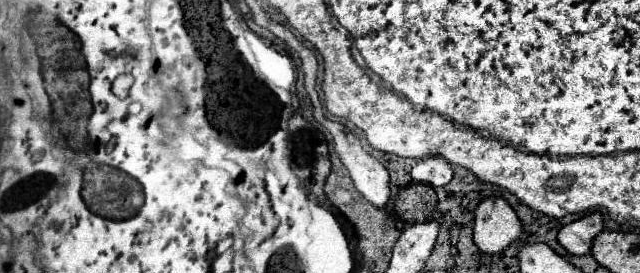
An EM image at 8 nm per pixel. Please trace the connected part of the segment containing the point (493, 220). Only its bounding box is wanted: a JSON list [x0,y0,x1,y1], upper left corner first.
[474,197,522,253]

